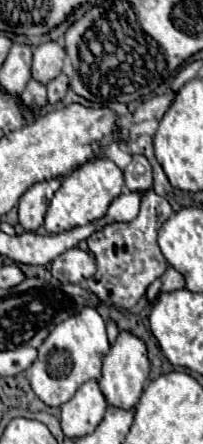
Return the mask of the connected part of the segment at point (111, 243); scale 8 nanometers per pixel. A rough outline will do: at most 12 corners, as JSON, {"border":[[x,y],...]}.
{"border":[[143,191],[131,223],[87,237],[101,303],[131,309],[163,275],[157,231],[173,213]]}

